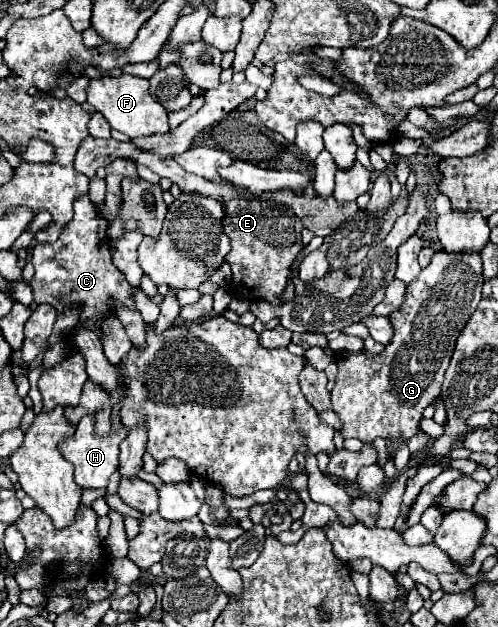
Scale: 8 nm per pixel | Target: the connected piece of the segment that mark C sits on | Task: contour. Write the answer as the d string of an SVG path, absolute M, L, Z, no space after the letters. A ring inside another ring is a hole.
M87 195L79 197L75 203L75 217L73 221L67 223L63 233L55 243L47 245L37 245L33 249L33 267L35 275L31 281L31 289L35 295L35 303L49 303L57 311L63 311L71 303L81 303L81 319L77 325L93 329L99 333L99 325L105 317L111 315L109 301L121 301L127 307L133 309L133 299L131 287L123 273L115 269L111 261L111 249L109 249L109 239L107 239L107 221L101 217L99 209L89 201Z

